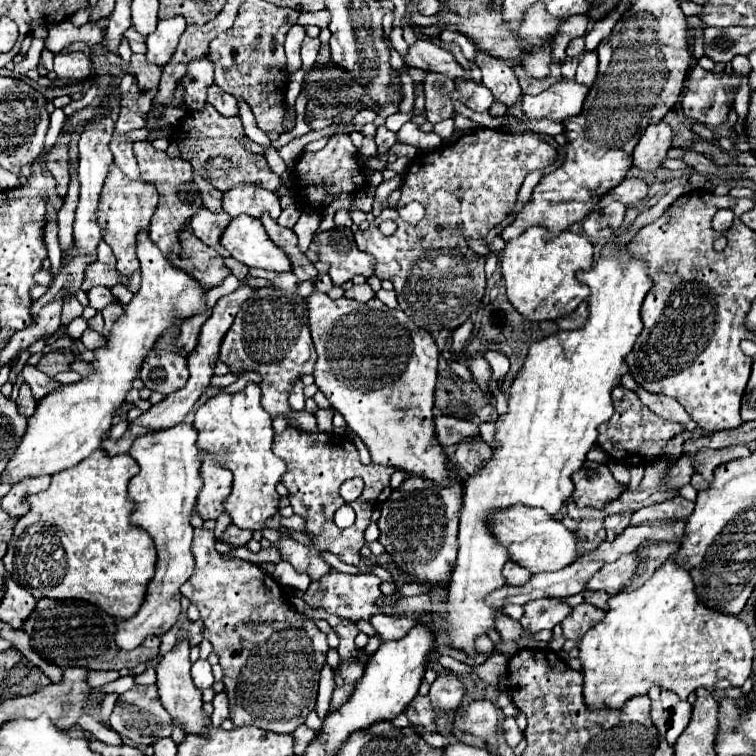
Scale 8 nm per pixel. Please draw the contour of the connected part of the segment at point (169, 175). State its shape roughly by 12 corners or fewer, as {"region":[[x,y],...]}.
{"region":[[149,141],[133,151],[159,191],[149,237],[177,253],[181,227],[203,207],[193,169]]}

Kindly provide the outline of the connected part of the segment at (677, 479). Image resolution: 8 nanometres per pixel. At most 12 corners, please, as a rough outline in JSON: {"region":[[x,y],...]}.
{"region":[[685,455],[671,467],[667,489],[681,489],[691,481],[693,457]]}

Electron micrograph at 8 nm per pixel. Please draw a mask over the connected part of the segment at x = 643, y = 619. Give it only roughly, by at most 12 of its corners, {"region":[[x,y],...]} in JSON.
{"region":[[667,559],[579,641],[589,709],[741,687],[753,639]]}

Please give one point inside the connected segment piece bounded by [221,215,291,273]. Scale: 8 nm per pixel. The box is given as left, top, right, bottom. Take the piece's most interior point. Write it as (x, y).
(245, 239)

